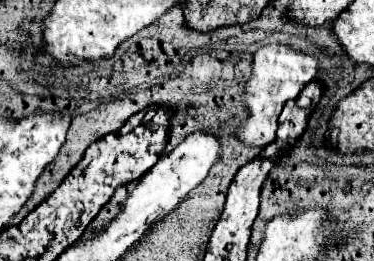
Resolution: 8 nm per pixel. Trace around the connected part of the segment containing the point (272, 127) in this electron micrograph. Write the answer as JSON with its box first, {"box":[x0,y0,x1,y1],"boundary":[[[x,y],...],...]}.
{"box":[231,45,317,147],"boundary":[[[265,45],[253,55],[253,71],[249,81],[245,81],[243,105],[249,117],[237,125],[231,135],[239,137],[247,147],[265,147],[275,141],[277,117],[289,99],[297,99],[301,89],[315,79],[317,59],[285,45]]]}

